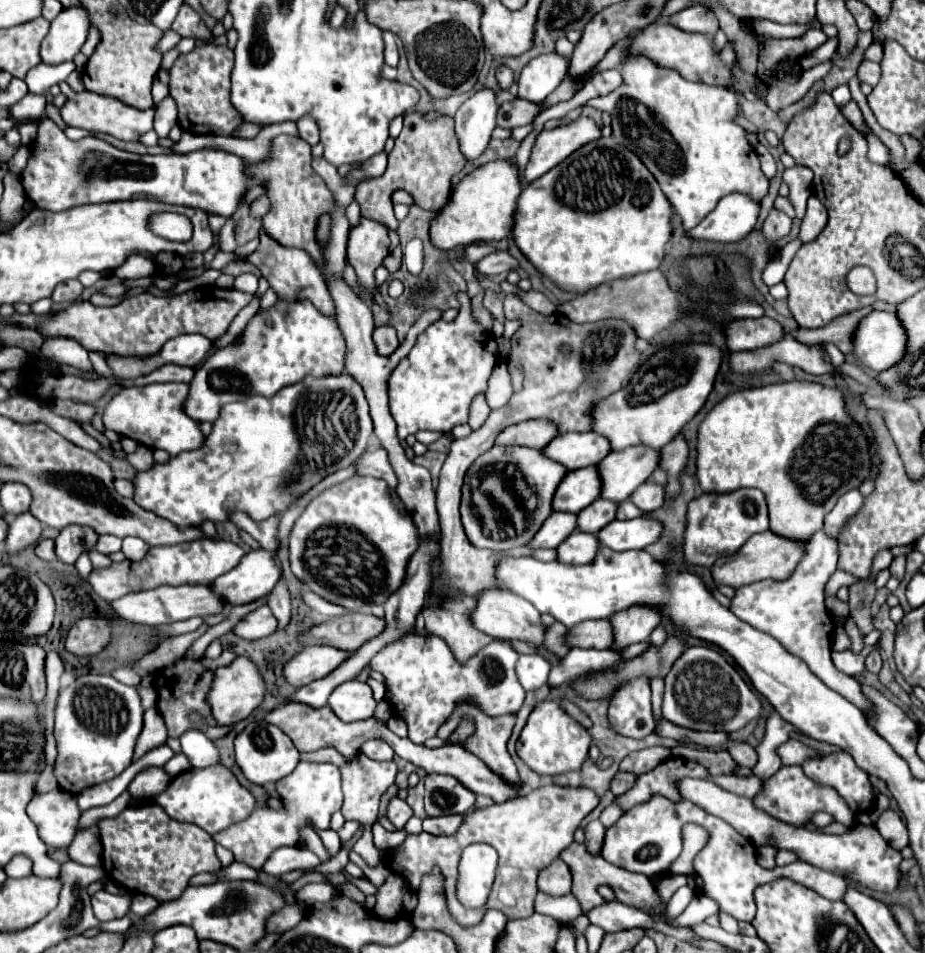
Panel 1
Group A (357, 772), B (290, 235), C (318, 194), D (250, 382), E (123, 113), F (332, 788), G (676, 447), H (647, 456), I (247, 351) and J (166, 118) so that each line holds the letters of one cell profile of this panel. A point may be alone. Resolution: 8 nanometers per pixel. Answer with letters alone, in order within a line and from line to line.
A
B C
D I
E
F
G
H
J

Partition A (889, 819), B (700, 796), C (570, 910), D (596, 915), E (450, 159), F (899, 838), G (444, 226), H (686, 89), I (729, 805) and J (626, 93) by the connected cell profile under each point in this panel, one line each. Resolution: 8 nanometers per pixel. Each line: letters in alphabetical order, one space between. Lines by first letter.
A F
B I
C
D
E
G
H J

